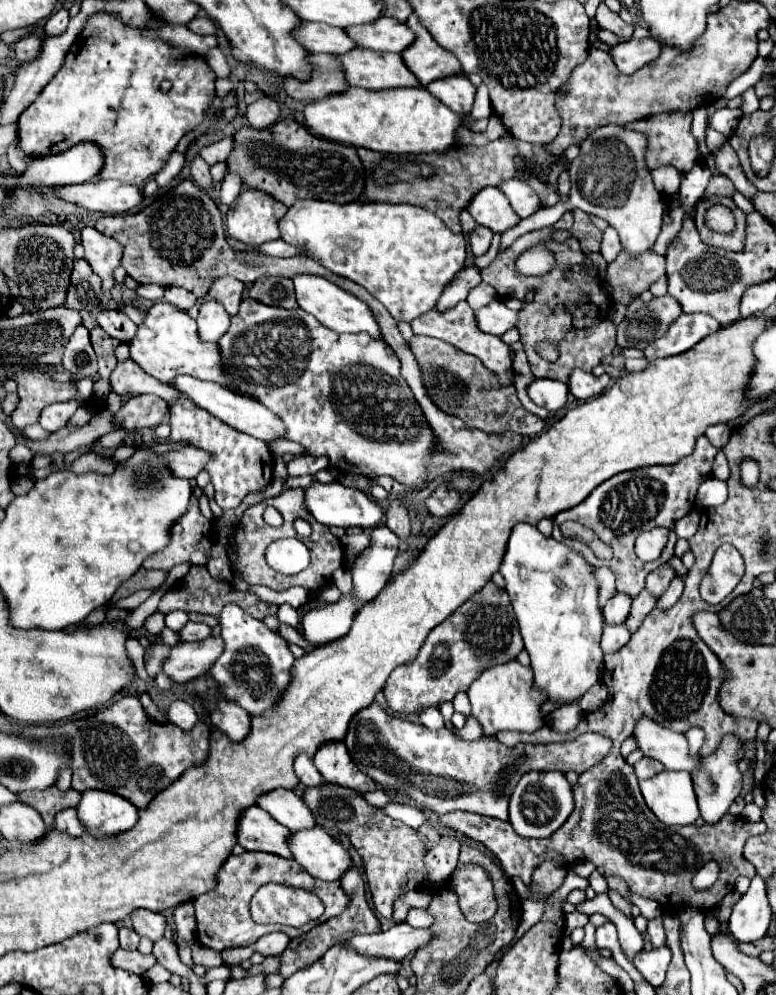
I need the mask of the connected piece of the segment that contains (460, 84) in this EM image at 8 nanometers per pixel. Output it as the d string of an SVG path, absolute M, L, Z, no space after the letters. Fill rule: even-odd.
M447 75L443 79L435 79L435 83L427 85L429 93L441 103L445 103L451 111L467 115L471 111L475 99L475 87L465 75Z

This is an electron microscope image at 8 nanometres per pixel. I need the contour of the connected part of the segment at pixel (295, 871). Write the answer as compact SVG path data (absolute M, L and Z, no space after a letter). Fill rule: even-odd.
M245 851L243 855L229 855L229 859L223 861L223 869L219 871L217 877L217 885L209 891L203 893L201 897L197 897L195 901L195 919L197 919L197 941L205 947L211 947L215 951L223 951L227 947L247 947L253 945L259 937L273 933L273 931L285 931L291 939L307 933L309 929L313 929L315 925L337 917L339 911L347 909L347 893L343 891L339 881L333 881L331 885L325 885L321 879L315 879L313 875L309 875L307 871L303 871L293 859L283 859L271 853L249 853ZM269 883L281 883L281 885L301 885L305 891L315 891L319 895L319 899L325 903L325 913L317 919L317 923L307 923L303 927L283 927L283 925L257 925L253 923L253 919L249 917L249 901L253 897L253 893Z

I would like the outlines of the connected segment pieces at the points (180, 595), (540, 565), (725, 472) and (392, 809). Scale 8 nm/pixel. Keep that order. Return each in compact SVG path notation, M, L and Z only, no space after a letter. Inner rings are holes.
M191 565L189 573L163 595L159 611L167 615L181 609L185 613L219 617L219 611L223 611L227 603L239 603L243 601L243 595L245 593L233 591L231 583L215 581L205 565Z
M517 523L511 531L499 573L505 577L505 589L511 597L525 649L531 657L533 689L547 693L547 699L553 703L579 701L595 683L599 683L603 673L603 653L599 647L603 615L597 603L597 581L591 575L591 565L563 543L541 535L535 525Z
M721 451L715 455L715 463L713 463L713 477L723 479L723 481L729 477L729 465L727 465L727 459L725 459L725 455L723 455Z
M391 803L382 808L381 811L415 830L423 826L427 821L426 816L423 815L423 810L415 805Z

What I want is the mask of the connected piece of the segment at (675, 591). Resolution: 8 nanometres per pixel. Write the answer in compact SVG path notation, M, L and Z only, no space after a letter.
M677 575L677 577L671 581L669 589L667 589L667 591L661 595L661 599L657 601L657 607L661 607L661 609L669 609L669 607L681 597L683 587L685 587L685 579L683 579L681 575Z

